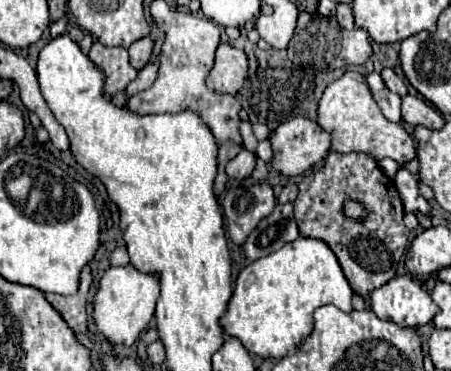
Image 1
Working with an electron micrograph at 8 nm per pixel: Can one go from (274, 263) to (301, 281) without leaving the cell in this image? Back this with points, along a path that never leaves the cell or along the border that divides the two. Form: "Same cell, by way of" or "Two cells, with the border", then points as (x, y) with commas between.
Same cell, by way of (295, 268)

